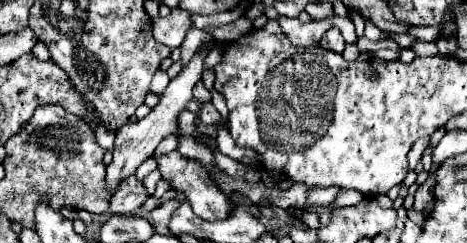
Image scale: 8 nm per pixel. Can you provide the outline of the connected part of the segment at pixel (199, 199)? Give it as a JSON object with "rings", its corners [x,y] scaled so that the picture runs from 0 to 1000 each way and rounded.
{"rings":[[[370,617],[366,634],[353,634],[353,642],[340,642],[336,650],[336,691],[345,700],[349,733],[358,733],[366,749],[366,765],[375,782],[388,782],[400,798],[400,823],[409,831],[413,848],[413,872],[439,905],[482,905],[490,897],[490,881],[499,872],[499,848],[495,848],[495,815],[448,733],[443,700],[430,683],[430,667],[422,658],[405,658],[405,650],[392,650],[379,617]]]}

